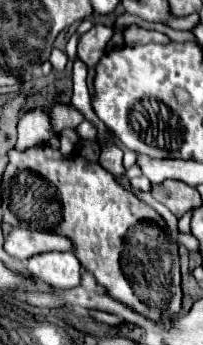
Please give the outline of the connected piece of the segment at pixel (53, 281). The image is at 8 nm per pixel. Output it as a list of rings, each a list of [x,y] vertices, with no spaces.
[[[45,252],[27,260],[27,270],[55,290],[75,288],[81,282],[81,264],[73,252]]]

